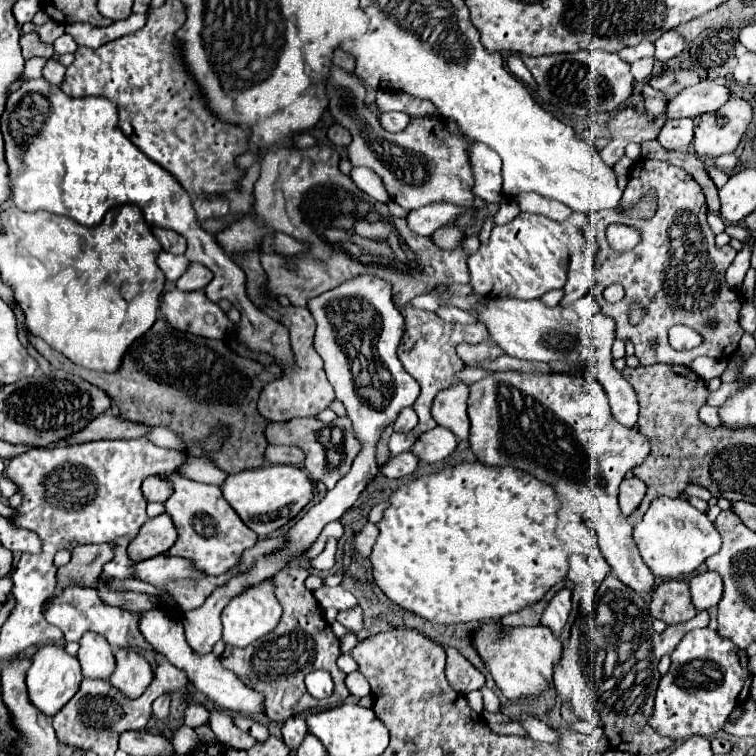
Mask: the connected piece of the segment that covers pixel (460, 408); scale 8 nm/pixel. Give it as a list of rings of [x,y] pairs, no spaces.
[[[457,384],[455,388],[447,388],[439,392],[433,400],[431,416],[439,426],[449,428],[459,440],[469,440],[469,416],[467,416],[467,400],[469,388],[465,384]]]

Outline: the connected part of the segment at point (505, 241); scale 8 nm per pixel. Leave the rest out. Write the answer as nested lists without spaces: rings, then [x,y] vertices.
[[[521,212],[505,226],[493,226],[489,244],[469,256],[471,286],[477,294],[539,298],[547,290],[563,288],[567,280],[567,252],[563,244],[563,226],[547,216]]]

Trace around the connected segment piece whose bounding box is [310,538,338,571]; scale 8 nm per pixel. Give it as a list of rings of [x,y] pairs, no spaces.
[[[330,538],[325,550],[319,556],[310,561],[310,567],[320,571],[330,570],[335,564],[335,553],[337,551],[337,540]]]

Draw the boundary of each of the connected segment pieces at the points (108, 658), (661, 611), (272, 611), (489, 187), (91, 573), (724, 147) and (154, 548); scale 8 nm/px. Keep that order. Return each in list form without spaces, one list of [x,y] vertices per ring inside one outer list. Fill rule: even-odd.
[[[85,632],[85,636],[81,636],[77,660],[81,662],[83,676],[87,678],[109,678],[115,670],[113,648],[95,632]]]
[[[683,580],[659,582],[651,594],[649,610],[653,618],[659,618],[669,626],[687,622],[697,614],[691,604],[689,586]]]
[[[263,580],[261,584],[245,588],[241,594],[237,594],[223,610],[221,622],[223,622],[223,642],[245,648],[253,640],[269,634],[281,618],[281,606],[277,604],[277,598],[273,598],[273,580]]]
[[[471,142],[471,168],[475,176],[473,192],[487,202],[501,202],[501,158],[489,146]]]
[[[111,543],[88,544],[77,546],[69,563],[57,570],[57,588],[53,596],[69,584],[93,586],[101,574],[101,568],[114,557],[114,548]]]
[[[731,96],[717,112],[701,114],[693,144],[697,154],[717,158],[733,152],[739,146],[751,118],[751,104],[739,96]]]
[[[161,514],[157,518],[149,518],[139,534],[131,540],[127,546],[127,554],[133,562],[141,562],[159,554],[165,554],[177,540],[175,526],[167,514]]]

